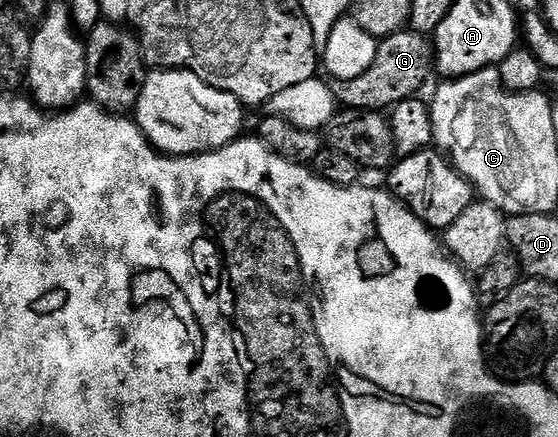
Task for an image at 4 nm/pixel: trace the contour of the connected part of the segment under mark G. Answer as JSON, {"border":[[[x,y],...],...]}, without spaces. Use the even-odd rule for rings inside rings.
{"border":[[[409,28],[397,30],[379,41],[378,55],[368,72],[360,72],[360,76],[352,80],[333,83],[334,97],[347,110],[389,111],[405,98],[415,97],[419,93],[418,89],[425,84],[430,70],[432,74],[435,62],[434,47],[427,35]]]}

